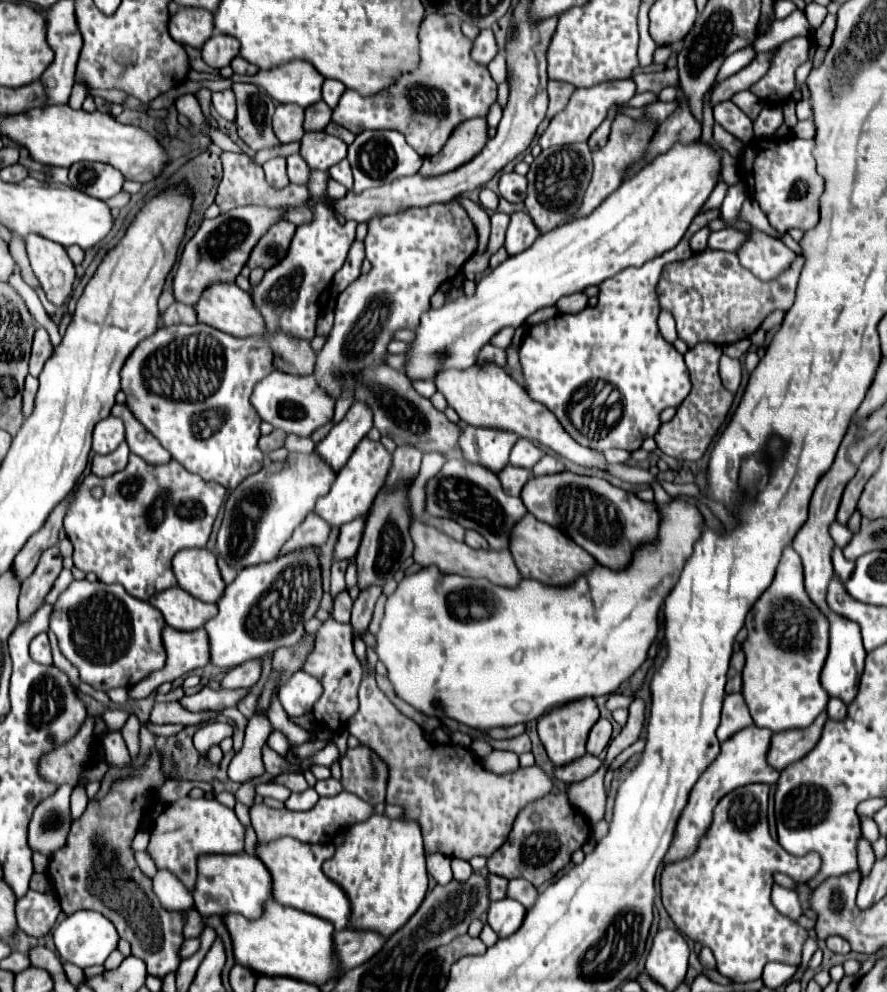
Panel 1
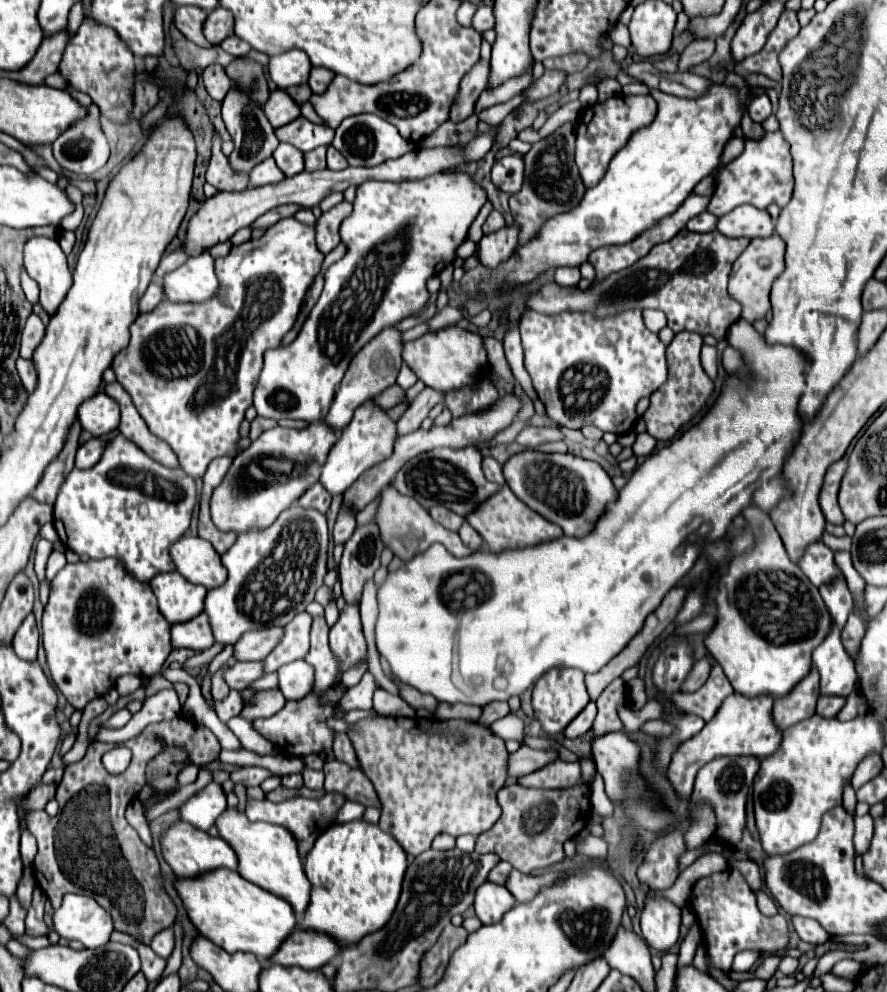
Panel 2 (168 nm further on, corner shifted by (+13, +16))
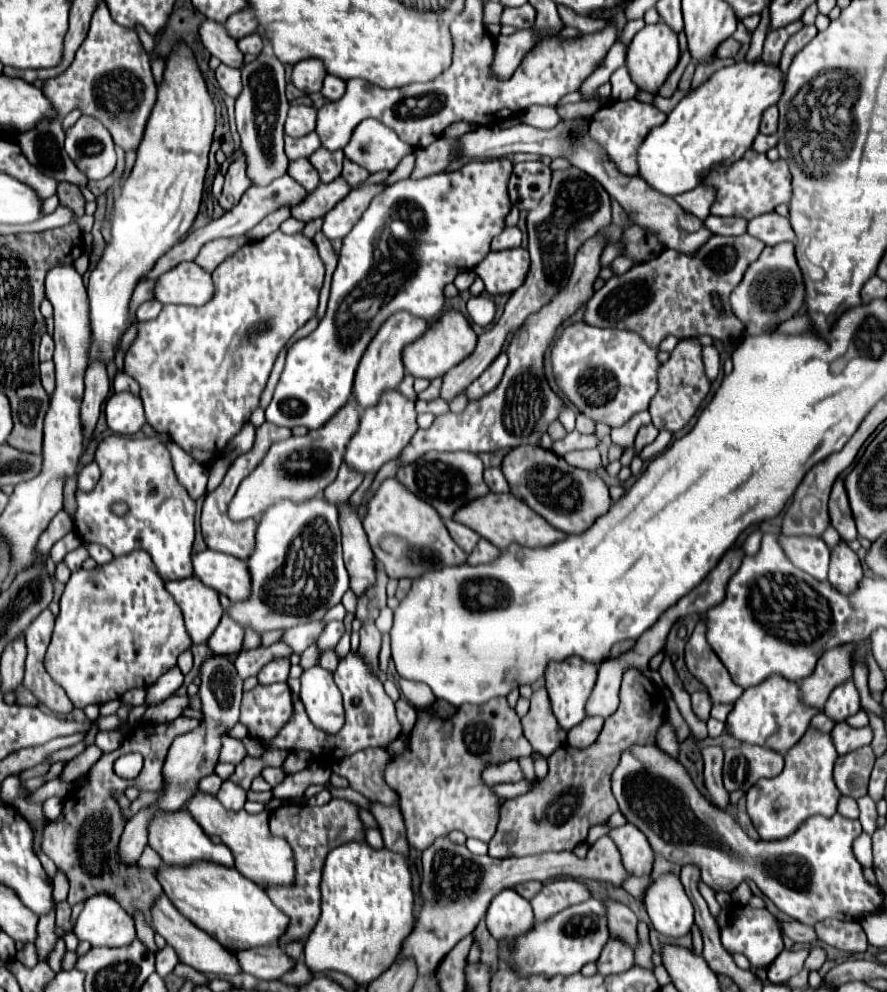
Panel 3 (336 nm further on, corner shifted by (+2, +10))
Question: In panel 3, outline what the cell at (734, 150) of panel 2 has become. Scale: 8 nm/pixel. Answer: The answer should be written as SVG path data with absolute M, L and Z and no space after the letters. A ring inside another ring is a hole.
M760 134L756 140L754 140L754 144L752 144L752 148L756 150L756 152L768 152L772 146L776 146L778 144L778 136L776 134L772 134L772 136L764 136L764 134Z

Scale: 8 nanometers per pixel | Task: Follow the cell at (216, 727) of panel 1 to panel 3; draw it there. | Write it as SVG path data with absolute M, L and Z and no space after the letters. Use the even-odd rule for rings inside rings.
M276 642L270 648L256 648L256 650L240 652L238 658L234 660L234 666L236 666L236 672L240 674L240 678L246 680L252 674L256 674L264 664L268 664L268 660L274 660L278 656L288 656L288 654L290 654L290 650L282 642Z

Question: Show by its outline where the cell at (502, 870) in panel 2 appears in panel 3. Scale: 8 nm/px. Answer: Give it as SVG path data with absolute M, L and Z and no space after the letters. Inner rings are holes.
M522 882L522 884L514 886L514 890L520 892L522 898L526 898L526 900L530 900L540 888L542 888L542 882Z

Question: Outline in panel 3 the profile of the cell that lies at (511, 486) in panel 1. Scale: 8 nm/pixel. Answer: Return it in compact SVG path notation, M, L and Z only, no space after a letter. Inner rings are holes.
M486 468L484 480L486 480L486 484L490 486L492 492L510 492L510 486L508 486L500 468Z

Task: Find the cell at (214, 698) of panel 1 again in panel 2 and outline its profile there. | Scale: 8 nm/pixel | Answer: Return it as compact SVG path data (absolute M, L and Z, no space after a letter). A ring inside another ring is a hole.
M237 662L235 666L231 666L225 674L225 680L231 688L235 690L243 690L247 688L251 682L259 680L263 676L263 662Z

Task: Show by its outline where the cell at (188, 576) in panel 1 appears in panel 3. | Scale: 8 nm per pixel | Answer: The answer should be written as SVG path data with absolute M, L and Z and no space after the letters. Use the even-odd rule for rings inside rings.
M204 550L192 556L194 576L206 586L238 602L250 594L250 574L244 560L232 558L222 552Z

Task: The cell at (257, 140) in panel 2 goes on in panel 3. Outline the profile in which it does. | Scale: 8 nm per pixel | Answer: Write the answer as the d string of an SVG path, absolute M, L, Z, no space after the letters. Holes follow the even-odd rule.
M238 154L234 158L234 162L230 164L228 172L226 172L226 182L224 182L224 190L220 196L220 206L224 210L230 210L232 206L236 206L242 198L242 194L252 186L252 180L246 174L246 164L244 164L244 154Z

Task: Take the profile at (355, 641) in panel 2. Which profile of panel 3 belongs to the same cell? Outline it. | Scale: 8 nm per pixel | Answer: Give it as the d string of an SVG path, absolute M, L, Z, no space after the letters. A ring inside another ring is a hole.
M350 650L340 660L338 670L334 672L334 682L342 692L344 710L346 710L346 722L344 722L344 726L338 734L326 734L316 726L312 726L302 702L296 700L294 702L294 714L292 714L290 722L286 722L278 730L276 738L266 742L264 748L278 748L278 750L288 748L288 750L294 750L294 752L306 750L314 756L314 760L318 758L318 762L322 762L322 764L332 764L334 760L342 760L342 758L346 758L346 756L350 756L350 754L354 754L362 748L386 746L394 738L398 738L400 724L396 720L394 702L386 696L382 682L378 680L376 672L372 670L372 666L368 662L364 662L364 656L358 650Z

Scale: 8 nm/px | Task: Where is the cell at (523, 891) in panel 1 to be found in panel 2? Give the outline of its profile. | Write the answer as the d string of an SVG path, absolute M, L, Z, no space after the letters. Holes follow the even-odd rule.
M513 870L505 886L515 896L517 902L529 902L543 888L553 886L557 880L563 880L565 876L567 876L565 872L545 872L541 876L527 876L527 874L521 874L521 872Z

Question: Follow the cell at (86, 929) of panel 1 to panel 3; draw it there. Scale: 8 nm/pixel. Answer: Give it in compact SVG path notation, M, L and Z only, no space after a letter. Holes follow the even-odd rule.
M92 896L86 900L74 934L78 940L86 940L92 946L126 946L136 938L134 920L122 910L114 898Z

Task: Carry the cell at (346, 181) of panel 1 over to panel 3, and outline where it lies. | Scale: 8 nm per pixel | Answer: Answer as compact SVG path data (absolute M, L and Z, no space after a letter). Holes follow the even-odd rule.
M344 158L344 168L342 168L342 178L350 184L356 186L358 182L368 178L368 170L364 170L362 166L358 166L356 162L350 162L348 158Z

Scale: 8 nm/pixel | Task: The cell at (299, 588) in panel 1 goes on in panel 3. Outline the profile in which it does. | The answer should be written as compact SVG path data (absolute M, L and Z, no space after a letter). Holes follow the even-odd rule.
M312 498L304 504L278 502L268 508L256 528L256 546L246 560L252 588L250 596L232 602L228 616L234 618L244 630L264 634L270 630L286 630L298 624L322 620L328 608L336 606L348 590L348 572L344 568L340 550L340 524L336 506L324 498ZM294 546L294 564L286 574L288 550Z

